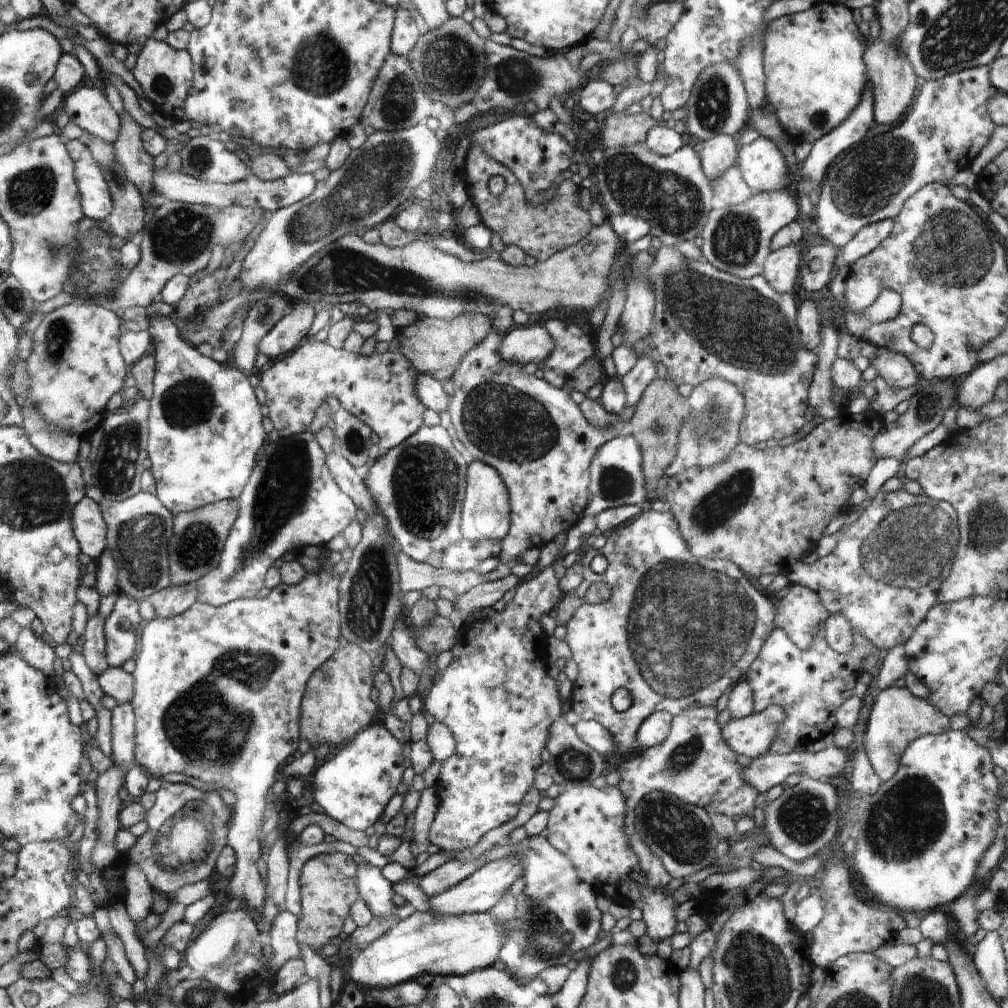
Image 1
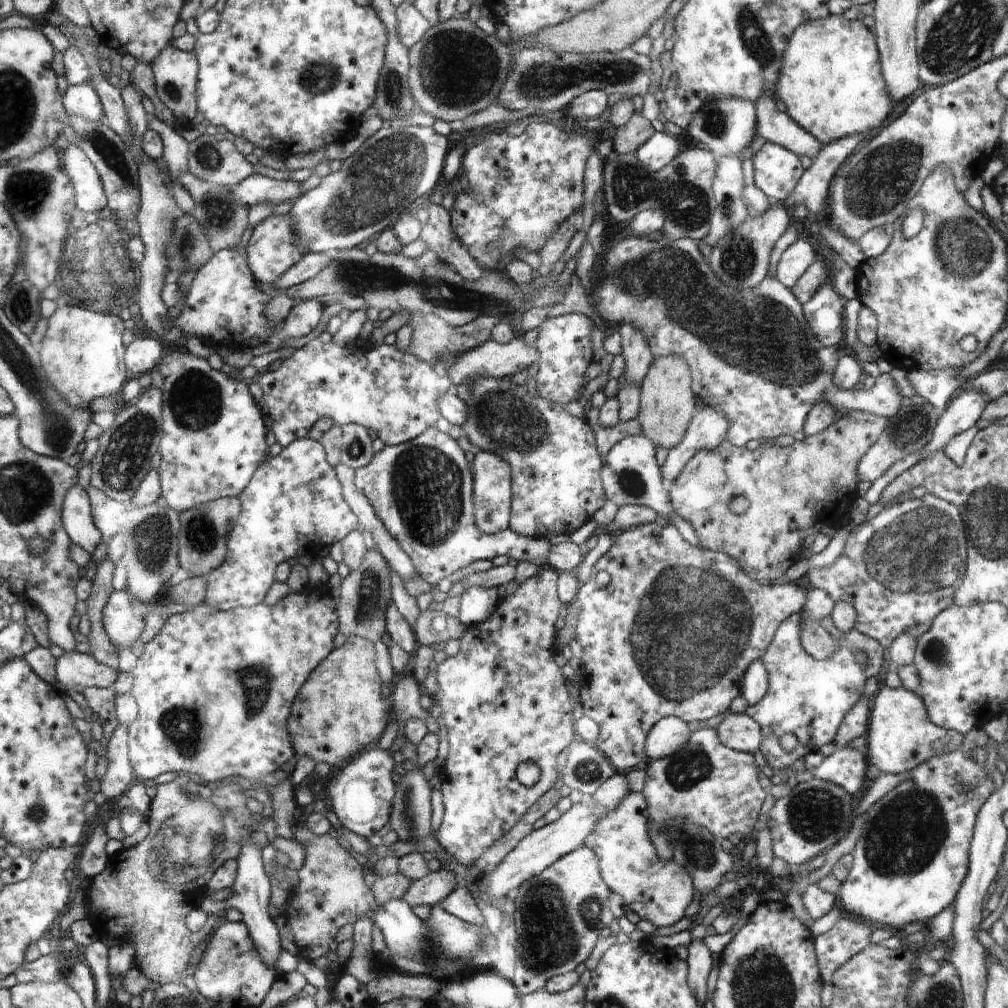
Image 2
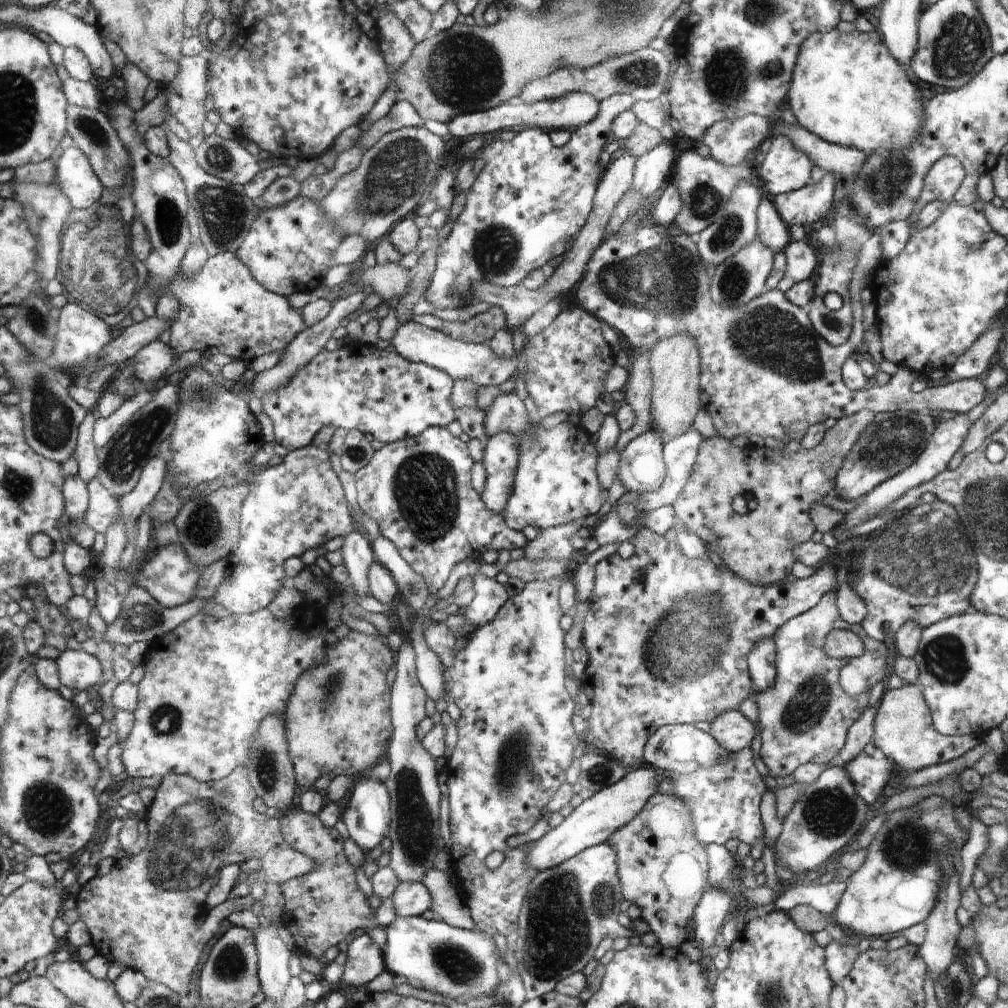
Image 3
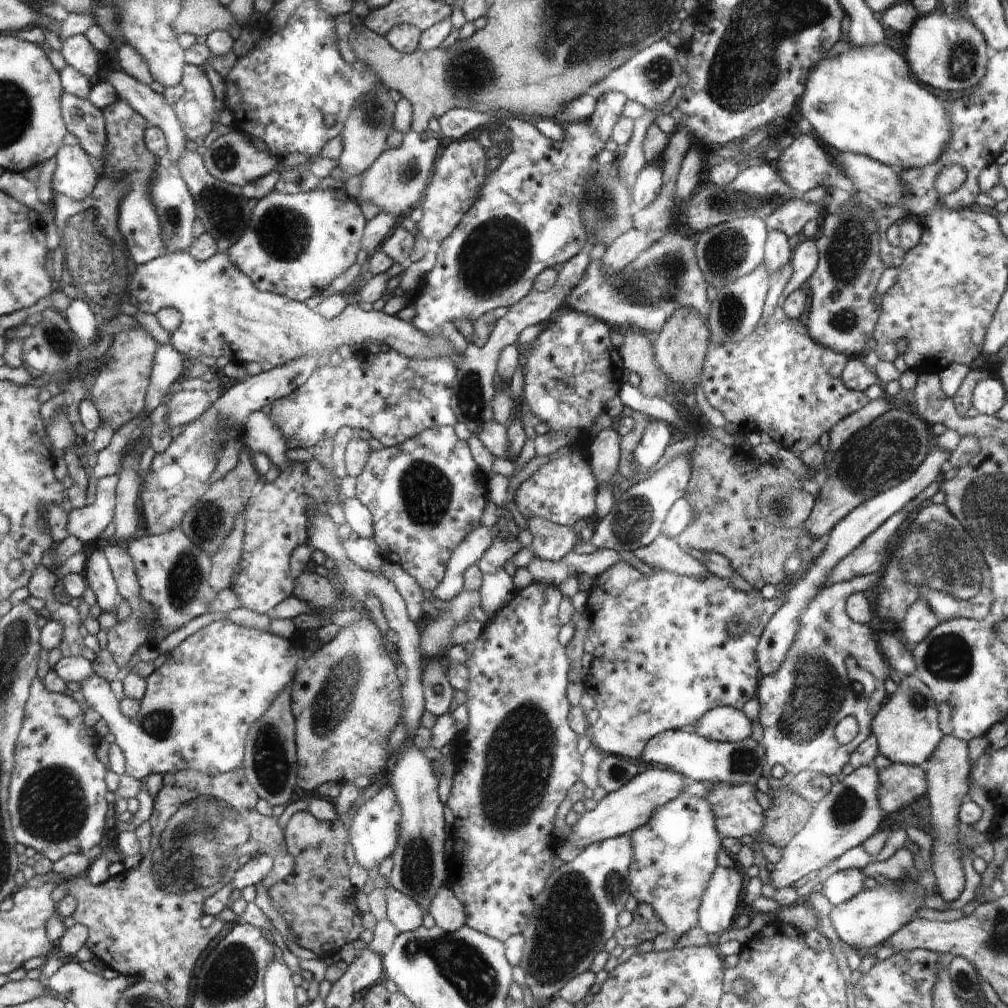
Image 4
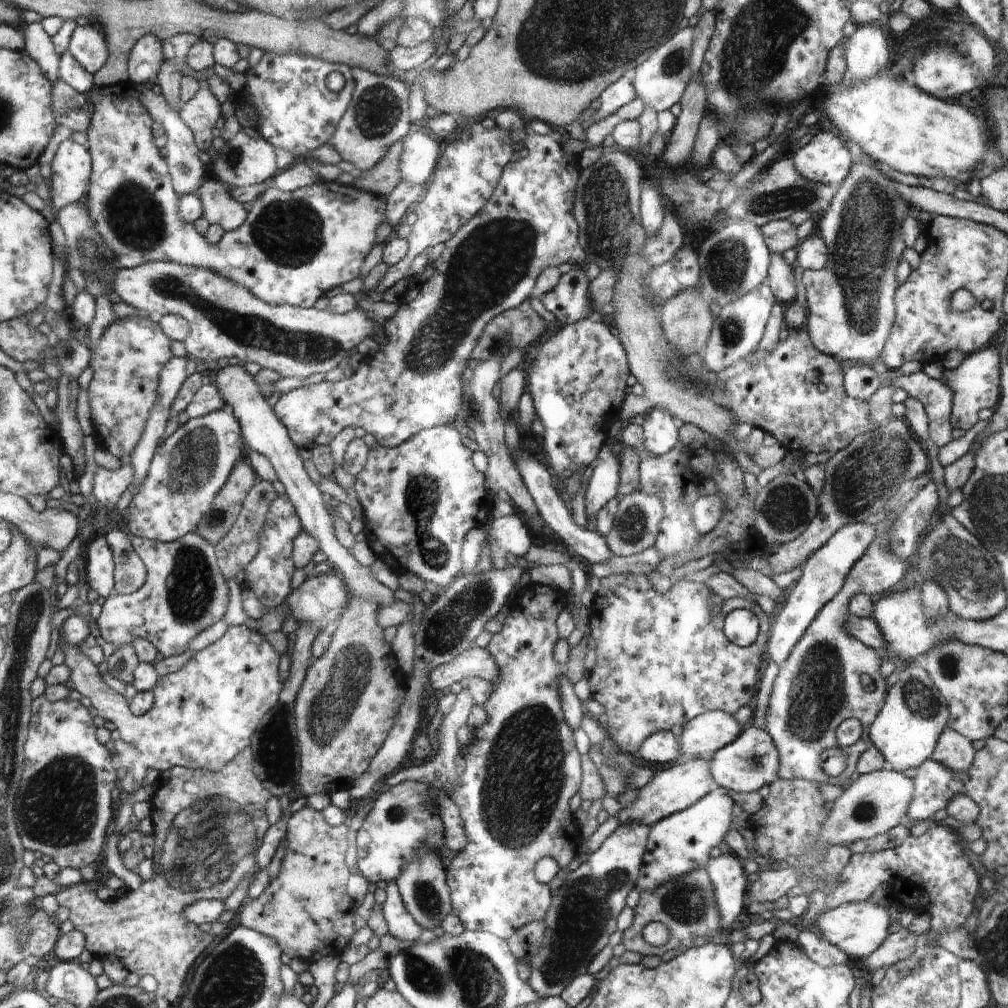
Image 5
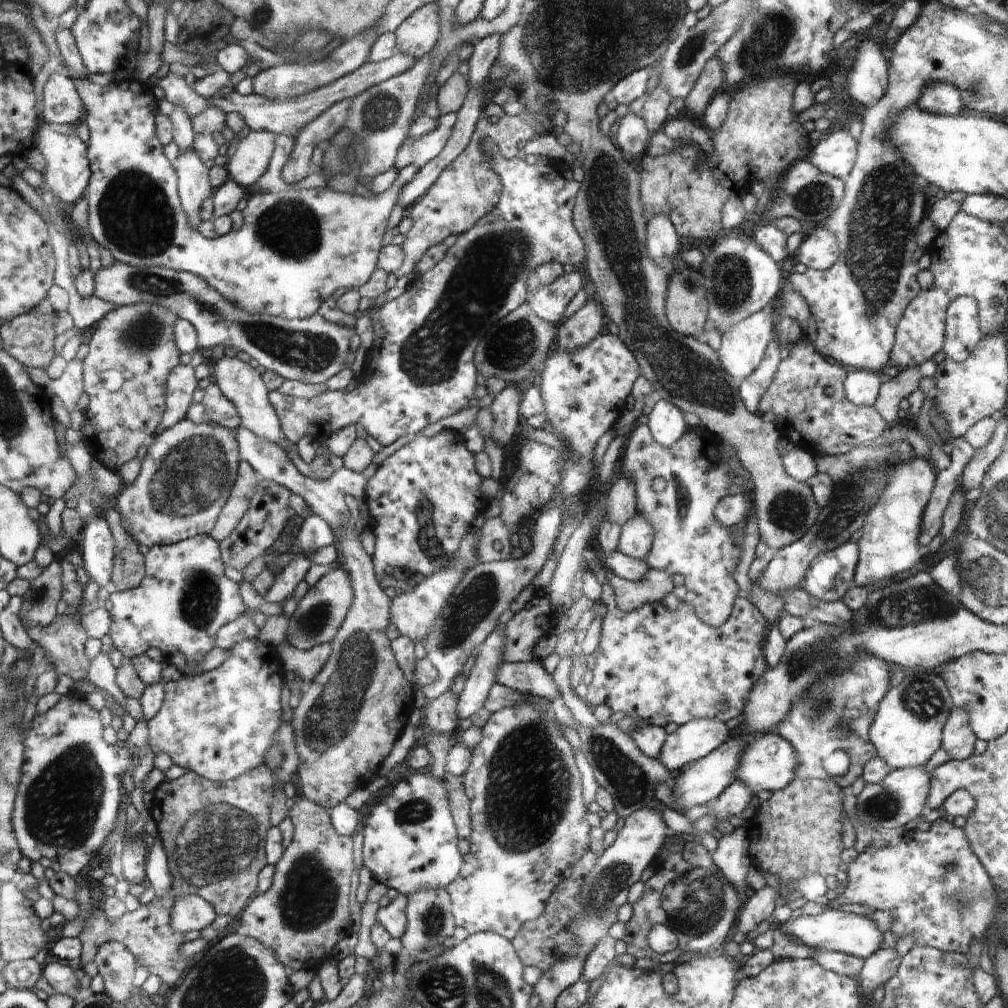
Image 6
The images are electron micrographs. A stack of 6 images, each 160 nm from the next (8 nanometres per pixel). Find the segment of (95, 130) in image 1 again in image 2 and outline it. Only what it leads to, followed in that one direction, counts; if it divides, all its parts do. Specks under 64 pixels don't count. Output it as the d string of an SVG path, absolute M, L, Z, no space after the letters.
M90 83L69 86L64 92L63 102L70 118L84 118L90 122L104 121L102 100Z

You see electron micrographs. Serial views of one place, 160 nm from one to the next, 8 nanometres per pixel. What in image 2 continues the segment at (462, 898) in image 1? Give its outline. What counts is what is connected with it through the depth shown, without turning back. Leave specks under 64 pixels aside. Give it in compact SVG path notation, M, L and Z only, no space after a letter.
M615 773L594 794L584 796L580 803L574 803L566 814L562 813L561 818L524 836L516 844L516 848L504 856L504 860L500 862L499 866L496 866L496 870L492 870L480 879L480 881L483 881L484 886L482 886L482 890L478 891L482 892L479 896L484 896L488 902L499 901L500 898L506 897L510 891L519 889L530 878L541 874L548 866L557 862L558 858L564 857L564 854L583 847L584 840L596 828L598 820L606 812L612 812L622 802L622 798L626 798L626 794L630 794L630 792L626 776Z

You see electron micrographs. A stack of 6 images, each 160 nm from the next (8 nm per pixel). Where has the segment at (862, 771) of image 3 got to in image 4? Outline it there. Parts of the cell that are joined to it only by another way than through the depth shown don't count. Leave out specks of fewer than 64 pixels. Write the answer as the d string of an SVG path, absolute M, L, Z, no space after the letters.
M893 763L878 774L879 803L886 815L927 796L927 778L922 766Z

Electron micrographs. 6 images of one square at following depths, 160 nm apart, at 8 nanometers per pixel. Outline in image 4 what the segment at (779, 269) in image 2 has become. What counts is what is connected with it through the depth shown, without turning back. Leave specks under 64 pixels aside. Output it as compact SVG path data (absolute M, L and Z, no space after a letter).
M802 239L797 249L793 251L791 265L793 273L784 287L782 299L792 294L796 289L803 288L810 275L816 270L819 252L814 239Z

